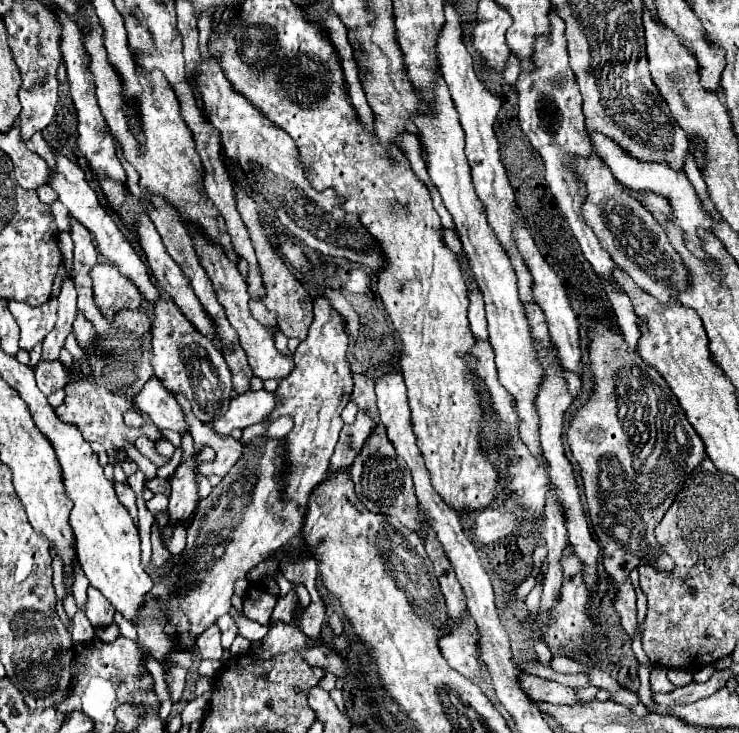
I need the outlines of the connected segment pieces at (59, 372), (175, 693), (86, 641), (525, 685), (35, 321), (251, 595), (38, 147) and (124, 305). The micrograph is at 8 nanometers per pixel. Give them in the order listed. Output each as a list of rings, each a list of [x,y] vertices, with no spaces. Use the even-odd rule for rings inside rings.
[[[60,359],[54,361],[40,361],[34,367],[36,373],[36,383],[44,395],[50,395],[58,389],[66,389],[68,385],[78,383],[78,375],[74,373],[76,365],[64,365]]]
[[[174,667],[174,669],[168,673],[168,689],[170,689],[170,699],[172,699],[174,703],[180,699],[180,693],[182,693],[186,675],[188,675],[188,669],[184,669],[184,667]]]
[[[80,609],[72,619],[72,639],[74,643],[82,643],[82,645],[90,645],[92,641],[98,639],[94,627],[90,627],[90,621],[84,615],[84,609]]]
[[[520,675],[522,679],[522,689],[530,695],[530,699],[552,703],[552,705],[580,705],[578,693],[574,687],[566,687],[562,683],[538,677],[538,675]]]
[[[54,299],[46,301],[40,307],[30,307],[28,303],[20,303],[20,301],[8,301],[10,305],[10,313],[14,315],[14,319],[18,321],[20,327],[20,347],[30,351],[38,341],[44,339],[44,335],[48,335],[50,327],[54,327]]]
[[[262,583],[248,587],[244,595],[244,615],[248,619],[260,625],[268,625],[274,605],[276,605],[276,597],[272,597]]]
[[[30,139],[30,141],[26,141],[24,145],[26,145],[30,151],[38,153],[40,157],[44,157],[50,169],[56,169],[56,165],[54,165],[54,155],[52,155],[52,147],[50,147],[44,139]]]
[[[96,263],[90,269],[94,303],[104,319],[114,319],[122,309],[138,309],[142,297],[130,279],[110,263]]]

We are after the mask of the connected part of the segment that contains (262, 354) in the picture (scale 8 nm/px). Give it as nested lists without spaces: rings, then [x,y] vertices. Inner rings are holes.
[[[190,231],[190,235],[194,239],[194,249],[196,249],[196,255],[200,259],[200,265],[206,269],[206,273],[208,273],[208,277],[212,281],[212,287],[214,287],[214,291],[218,295],[218,301],[224,307],[230,325],[238,333],[240,347],[246,351],[248,363],[250,363],[254,375],[258,375],[262,379],[282,379],[282,377],[290,375],[290,371],[292,371],[292,357],[286,357],[280,351],[276,351],[274,335],[270,331],[266,331],[250,315],[250,307],[248,307],[250,295],[248,295],[248,289],[246,289],[246,281],[242,279],[236,263],[232,263],[216,243],[206,243],[206,239],[202,239],[202,235],[198,235],[198,231]]]

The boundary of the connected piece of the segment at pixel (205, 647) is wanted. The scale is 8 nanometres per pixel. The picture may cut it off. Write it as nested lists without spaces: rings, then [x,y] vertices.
[[[217,625],[210,626],[196,641],[196,649],[202,659],[220,661],[222,659],[222,645],[220,645],[220,629]]]

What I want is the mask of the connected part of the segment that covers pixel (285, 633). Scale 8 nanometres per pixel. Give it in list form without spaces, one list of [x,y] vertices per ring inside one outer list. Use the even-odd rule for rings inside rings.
[[[274,623],[268,631],[268,635],[262,641],[262,651],[260,657],[270,659],[276,653],[286,653],[286,651],[300,651],[306,645],[314,643],[312,639],[308,639],[300,629],[296,629],[294,625],[288,623]]]

